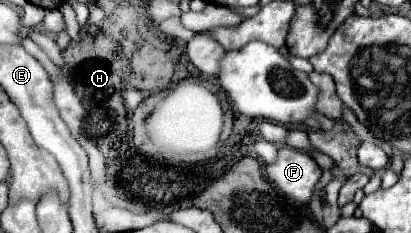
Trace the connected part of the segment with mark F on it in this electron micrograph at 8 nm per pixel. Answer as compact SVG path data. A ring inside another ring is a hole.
M279 147L277 159L265 165L264 171L282 195L303 205L311 203L323 175L321 167L309 157L309 153L291 147Z

